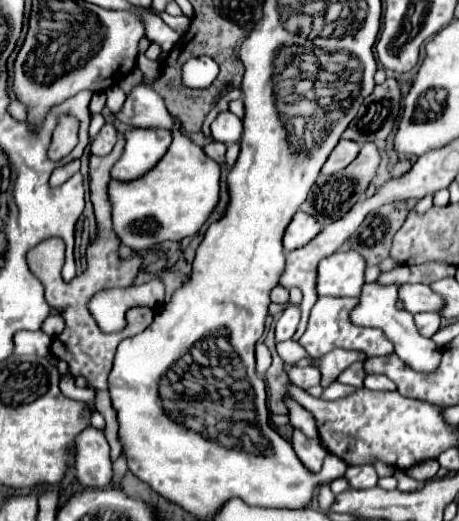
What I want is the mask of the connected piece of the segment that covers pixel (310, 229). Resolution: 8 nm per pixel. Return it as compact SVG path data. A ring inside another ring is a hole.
M297 212L283 236L285 252L305 246L305 242L311 242L319 234L319 230L321 230L321 224L313 216L309 216L305 212Z

